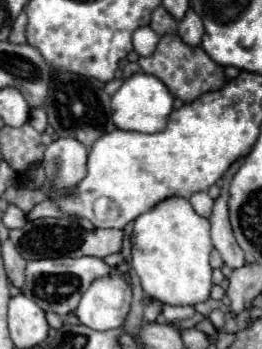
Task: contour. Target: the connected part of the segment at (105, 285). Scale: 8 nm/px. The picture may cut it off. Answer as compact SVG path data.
M119 267L99 279L95 279L83 293L75 315L85 327L95 331L117 329L123 325L131 305L131 283L125 279Z

